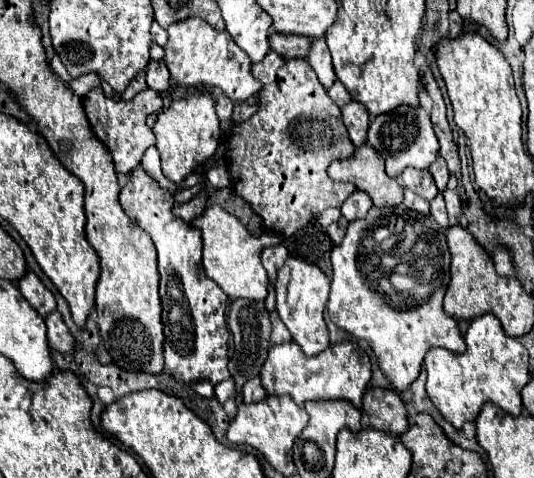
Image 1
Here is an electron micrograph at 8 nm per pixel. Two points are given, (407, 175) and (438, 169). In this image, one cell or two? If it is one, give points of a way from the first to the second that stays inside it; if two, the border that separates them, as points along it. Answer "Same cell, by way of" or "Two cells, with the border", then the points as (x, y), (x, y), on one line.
Two cells, with the border (428, 169), (431, 172), (433, 179), (435, 180), (437, 189), (440, 192)

